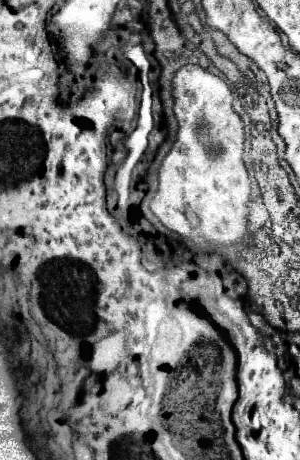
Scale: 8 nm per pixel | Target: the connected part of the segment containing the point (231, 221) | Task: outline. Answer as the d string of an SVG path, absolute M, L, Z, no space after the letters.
M188 64L174 74L174 114L178 118L178 138L164 158L158 172L158 192L150 204L152 212L160 222L186 236L194 242L218 242L234 244L248 234L248 200L250 200L250 178L242 160L244 148L244 126L240 116L232 110L232 92L224 80L210 74L208 70Z

